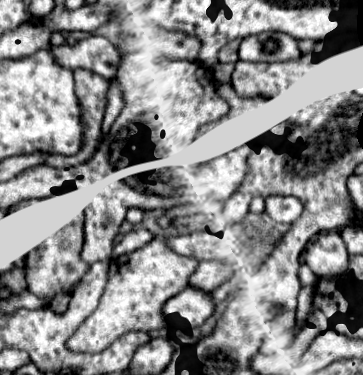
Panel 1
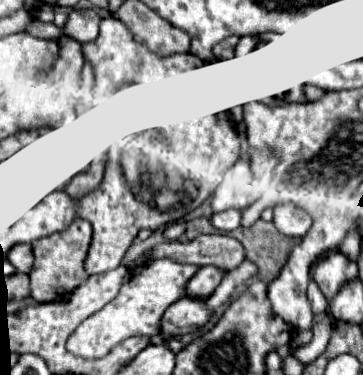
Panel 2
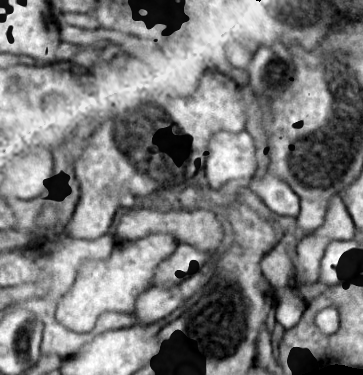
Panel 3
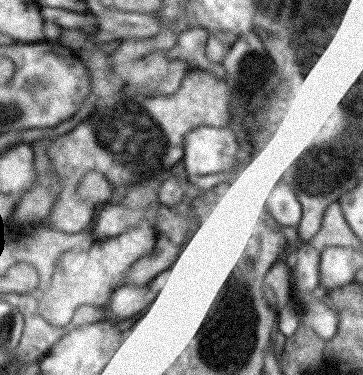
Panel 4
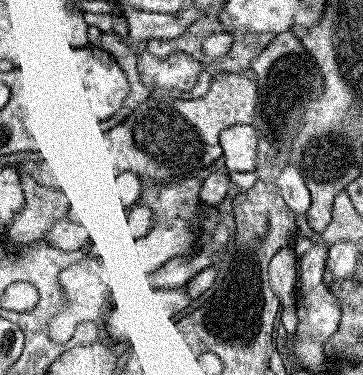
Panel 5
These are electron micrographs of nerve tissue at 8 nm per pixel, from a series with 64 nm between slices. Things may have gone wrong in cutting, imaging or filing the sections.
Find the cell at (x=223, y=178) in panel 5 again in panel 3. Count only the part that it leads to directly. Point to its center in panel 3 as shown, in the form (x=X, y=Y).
(x=191, y=198)

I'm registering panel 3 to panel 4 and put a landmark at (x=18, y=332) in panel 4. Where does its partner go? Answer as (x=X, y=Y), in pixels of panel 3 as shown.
(x=39, y=337)

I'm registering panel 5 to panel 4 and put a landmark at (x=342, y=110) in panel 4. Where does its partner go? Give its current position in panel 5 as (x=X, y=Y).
(x=345, y=91)

